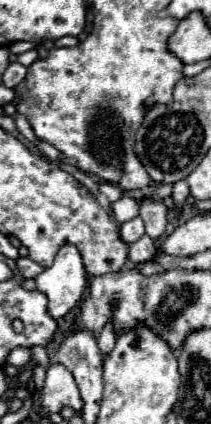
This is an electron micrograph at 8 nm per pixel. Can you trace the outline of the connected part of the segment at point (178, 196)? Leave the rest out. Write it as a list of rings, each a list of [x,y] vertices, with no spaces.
[[[178,181],[174,183],[174,191],[172,191],[172,197],[174,197],[174,211],[176,213],[182,213],[182,207],[186,203],[186,197],[190,195],[190,189],[188,189],[188,183],[186,181]]]

